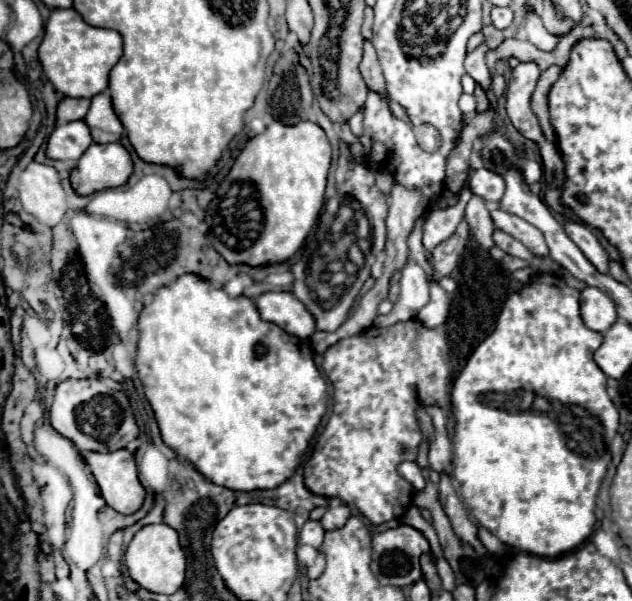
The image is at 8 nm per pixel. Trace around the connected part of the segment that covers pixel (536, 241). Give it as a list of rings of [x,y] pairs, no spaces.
[[[492,209],[490,217],[492,217],[492,221],[494,221],[494,225],[498,229],[502,229],[508,235],[516,237],[518,241],[522,241],[534,255],[540,255],[540,257],[548,255],[548,247],[544,243],[542,233],[534,225],[530,225],[528,221],[516,217],[516,215],[510,215],[510,213],[502,211],[502,209]]]

